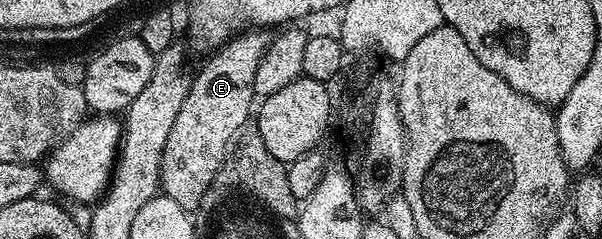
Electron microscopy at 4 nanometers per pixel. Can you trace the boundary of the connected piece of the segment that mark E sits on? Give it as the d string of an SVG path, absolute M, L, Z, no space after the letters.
M245 30L215 49L204 69L195 73L186 102L182 102L178 118L174 118L170 138L166 138L160 171L163 195L178 202L180 207L200 208L202 196L223 166L238 130L249 123L254 112L254 74L258 74L258 62L262 62L269 43L267 31Z

